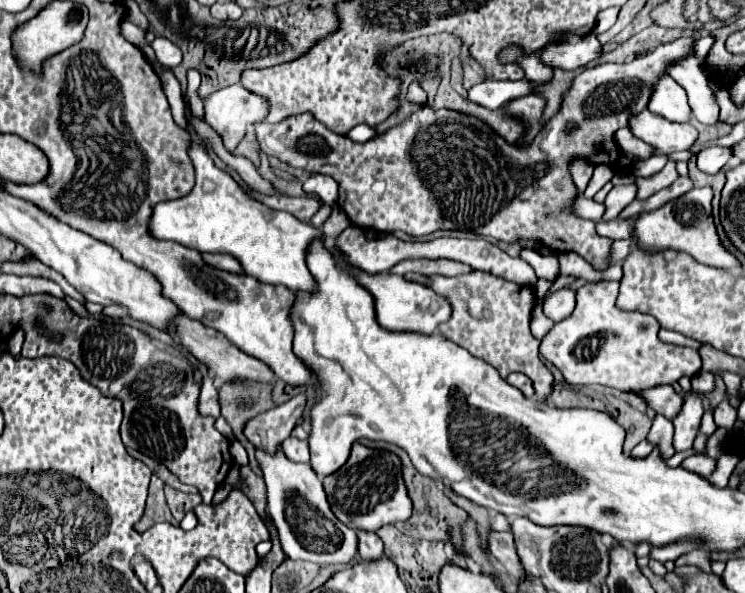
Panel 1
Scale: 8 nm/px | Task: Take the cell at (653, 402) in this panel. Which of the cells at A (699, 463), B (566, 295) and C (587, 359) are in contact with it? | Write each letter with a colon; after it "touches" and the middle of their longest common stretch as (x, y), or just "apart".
A: apart
B: apart
C: touches (650, 387)

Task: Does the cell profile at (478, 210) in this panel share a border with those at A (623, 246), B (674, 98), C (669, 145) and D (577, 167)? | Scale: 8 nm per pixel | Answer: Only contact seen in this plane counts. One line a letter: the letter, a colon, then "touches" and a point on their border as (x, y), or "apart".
A: touches (609, 253)
B: touches (650, 88)
C: touches (634, 115)
D: touches (570, 175)

